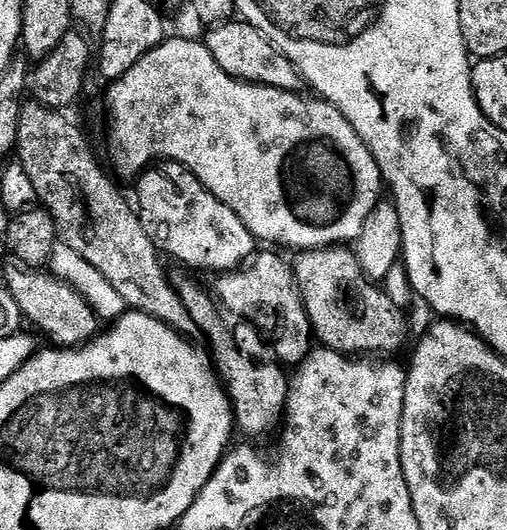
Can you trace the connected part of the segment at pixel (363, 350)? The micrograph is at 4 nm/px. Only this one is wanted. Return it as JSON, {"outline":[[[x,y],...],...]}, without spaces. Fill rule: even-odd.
{"outline":[[[344,245],[340,246],[324,246],[321,250],[302,250],[296,255],[297,259],[292,259],[291,265],[293,267],[293,275],[297,281],[297,287],[301,293],[301,299],[305,305],[305,311],[309,317],[309,322],[313,326],[313,332],[318,342],[326,350],[334,350],[346,356],[393,356],[397,349],[405,342],[405,337],[409,334],[409,326],[405,323],[405,314],[397,307],[397,302],[382,288],[378,283],[372,282],[371,279],[363,272],[363,268],[359,268],[356,253],[352,249],[346,248]]]}

